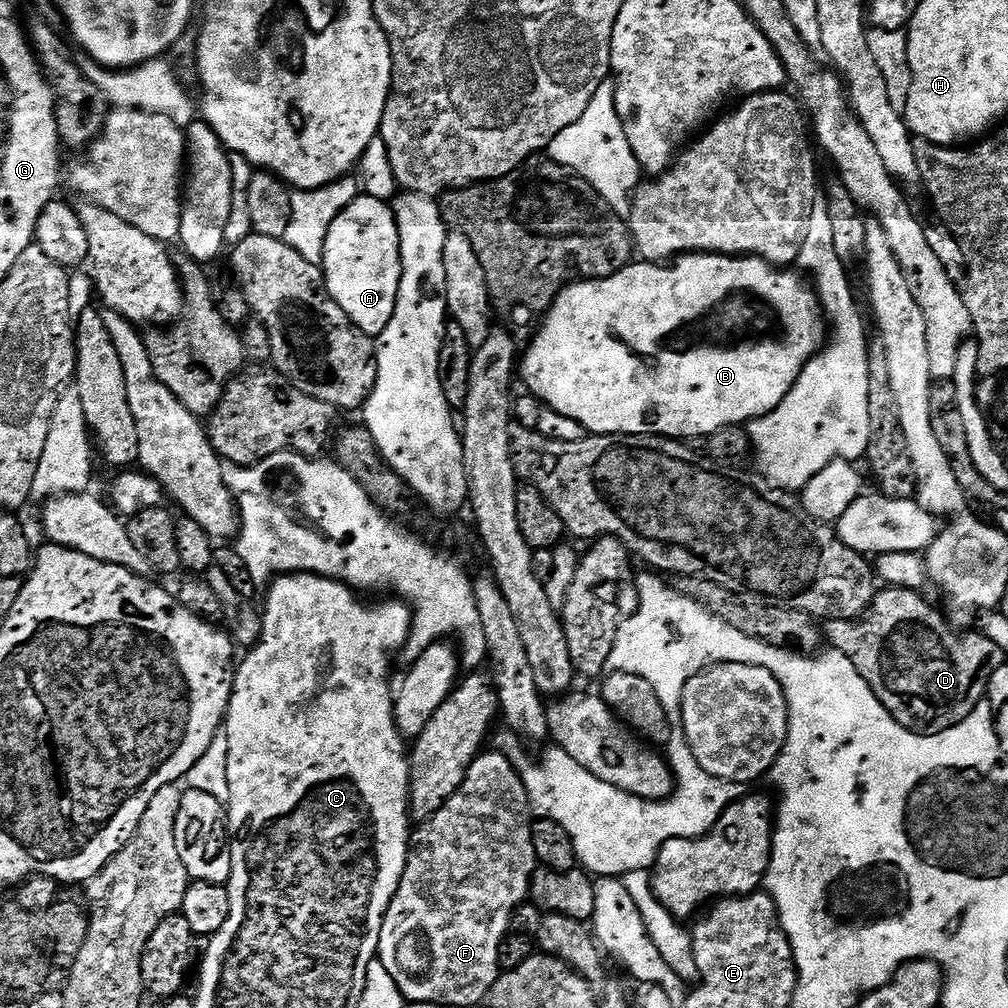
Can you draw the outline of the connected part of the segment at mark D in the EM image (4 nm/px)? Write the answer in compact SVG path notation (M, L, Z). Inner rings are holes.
M885 587L877 591L871 608L860 619L829 619L823 625L822 636L827 643L828 640L832 643L829 645L835 651L846 654L846 658L854 662L854 670L862 674L870 690L874 690L878 702L886 706L888 713L903 728L919 736L933 736L966 722L966 718L974 714L977 706L987 697L990 674L1006 663L1006 654L979 631L959 636L954 629L947 628L943 616L920 595L914 588Z

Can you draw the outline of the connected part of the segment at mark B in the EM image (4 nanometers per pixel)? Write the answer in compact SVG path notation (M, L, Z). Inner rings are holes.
M690 252L683 256L677 256L671 263L633 262L628 267L623 268L621 272L614 273L613 276L607 276L601 280L581 280L577 283L569 284L567 288L562 289L552 304L552 307L548 309L546 315L543 317L543 320L545 319L544 325L542 325L542 320L542 323L539 325L539 328L541 327L540 333L533 338L532 345L528 348L528 353L525 356L523 353L522 363L519 365L518 372L521 377L524 375L524 384L528 387L525 389L531 395L547 405L551 411L562 414L571 420L578 421L583 426L585 433L595 434L597 436L666 436L681 442L688 442L691 436L707 438L707 436L714 434L718 430L747 425L748 421L756 420L758 417L765 416L774 411L782 402L782 398L786 398L786 394L790 394L794 382L798 382L802 370L812 361L812 357L816 355L818 351L818 343L816 344L816 312L818 316L818 301L813 289L805 281L804 284L792 273L792 270L781 270L779 267L766 263L765 260L759 260L756 256L721 256L714 252Z

